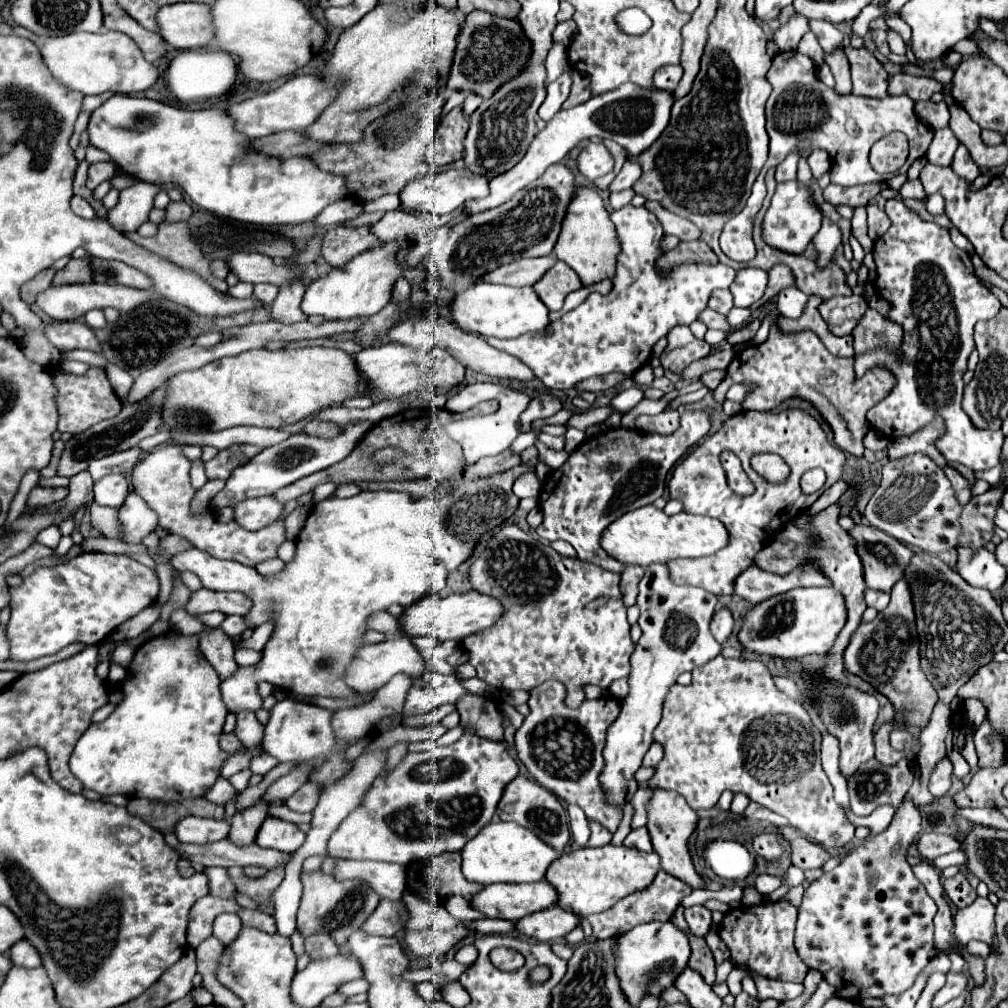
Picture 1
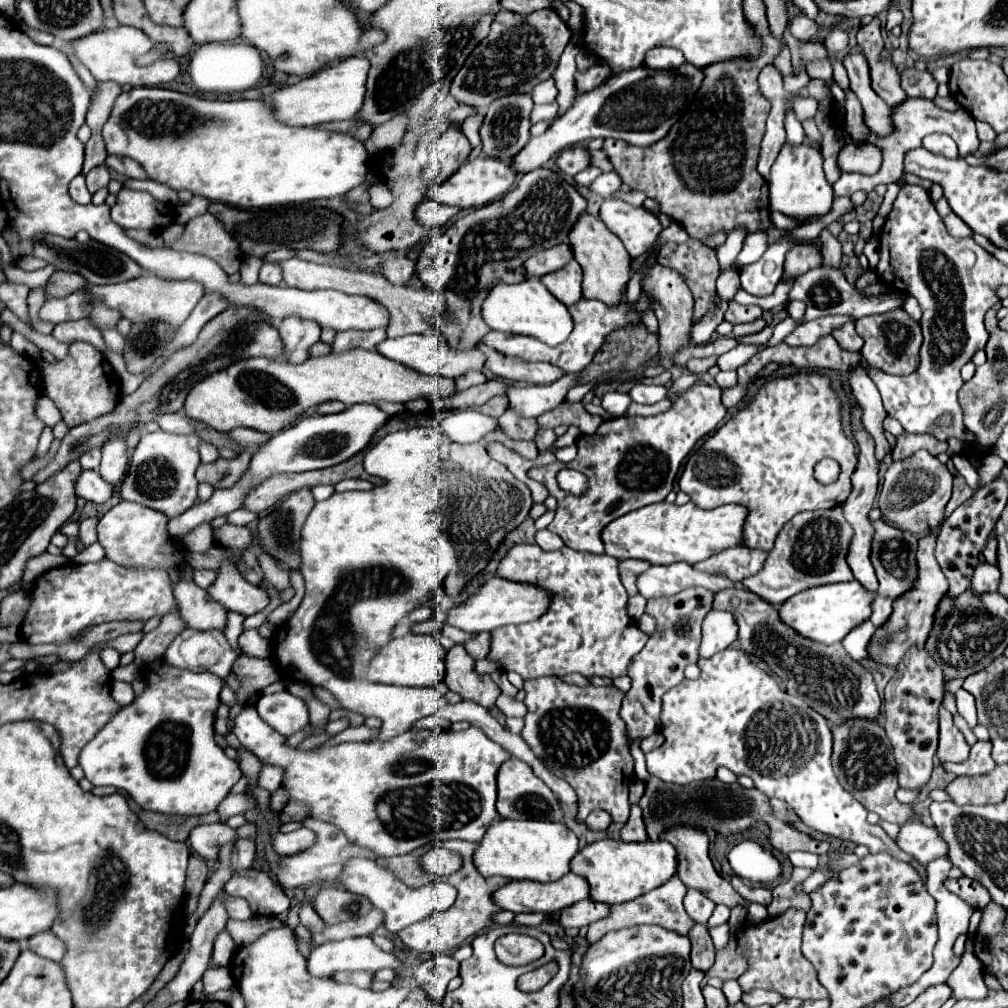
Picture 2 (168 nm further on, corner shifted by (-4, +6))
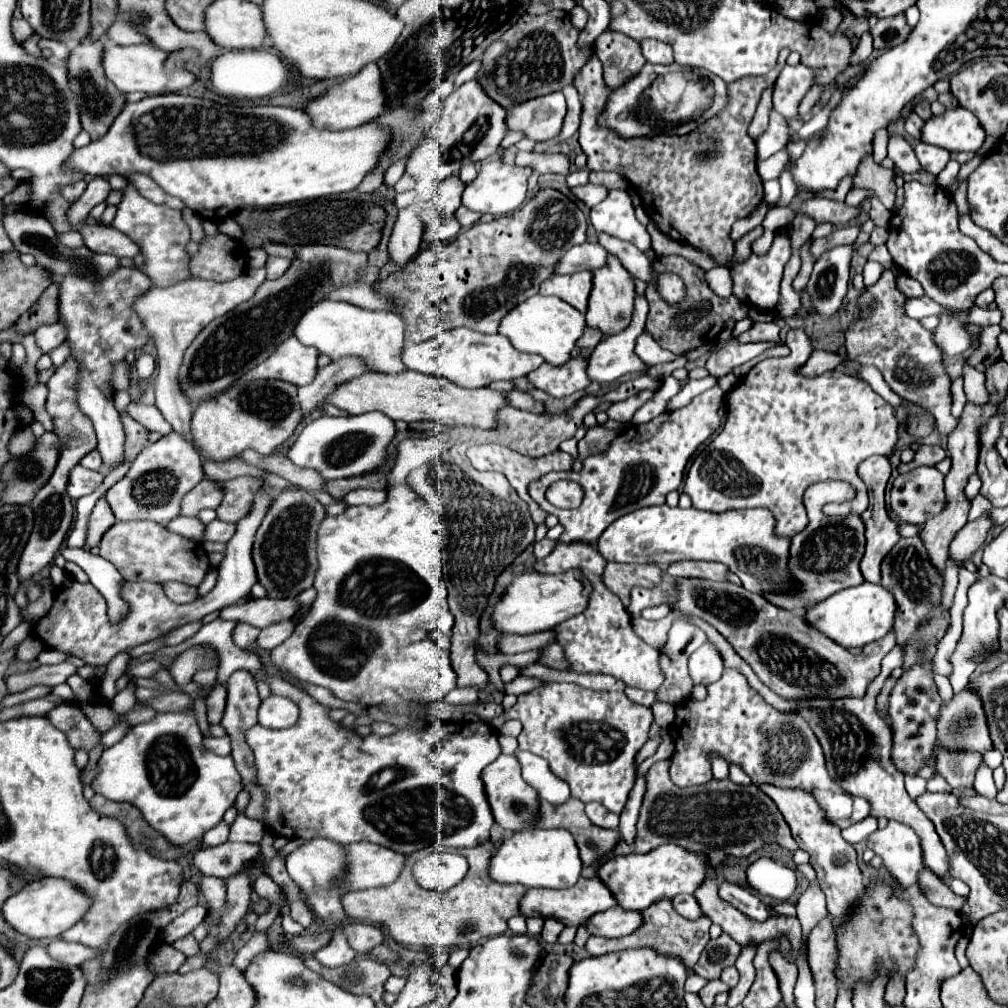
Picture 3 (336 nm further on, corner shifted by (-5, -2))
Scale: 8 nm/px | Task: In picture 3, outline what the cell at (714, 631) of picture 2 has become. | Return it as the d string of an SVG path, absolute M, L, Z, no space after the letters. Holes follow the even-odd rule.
M704 643L700 649L696 649L688 663L688 673L694 681L694 685L710 685L714 683L724 671L724 665L720 661L720 653L712 649L712 645Z

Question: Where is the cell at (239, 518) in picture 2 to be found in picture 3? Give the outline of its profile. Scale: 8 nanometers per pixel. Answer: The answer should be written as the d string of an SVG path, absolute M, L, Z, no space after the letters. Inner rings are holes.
M214 519L206 531L204 531L204 541L214 541L214 543L226 543L234 535L236 527L232 523L224 523L220 519Z

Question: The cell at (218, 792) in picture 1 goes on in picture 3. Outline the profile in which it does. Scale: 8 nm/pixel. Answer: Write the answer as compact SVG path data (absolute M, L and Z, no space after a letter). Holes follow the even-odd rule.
M220 823L220 825L216 825L214 829L210 829L210 831L204 835L204 839L202 839L202 845L206 845L206 847L212 847L212 845L220 845L220 843L224 843L224 841L228 839L228 831L230 831L230 827L228 827L226 823Z

